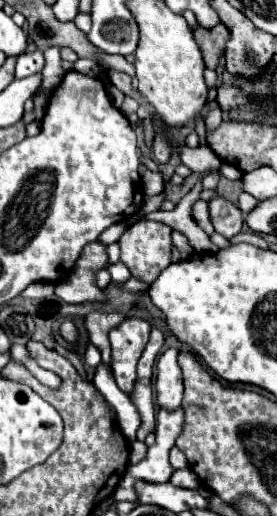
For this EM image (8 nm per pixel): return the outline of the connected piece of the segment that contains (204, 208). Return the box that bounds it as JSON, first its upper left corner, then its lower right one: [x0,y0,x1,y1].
[192,199,214,235]

